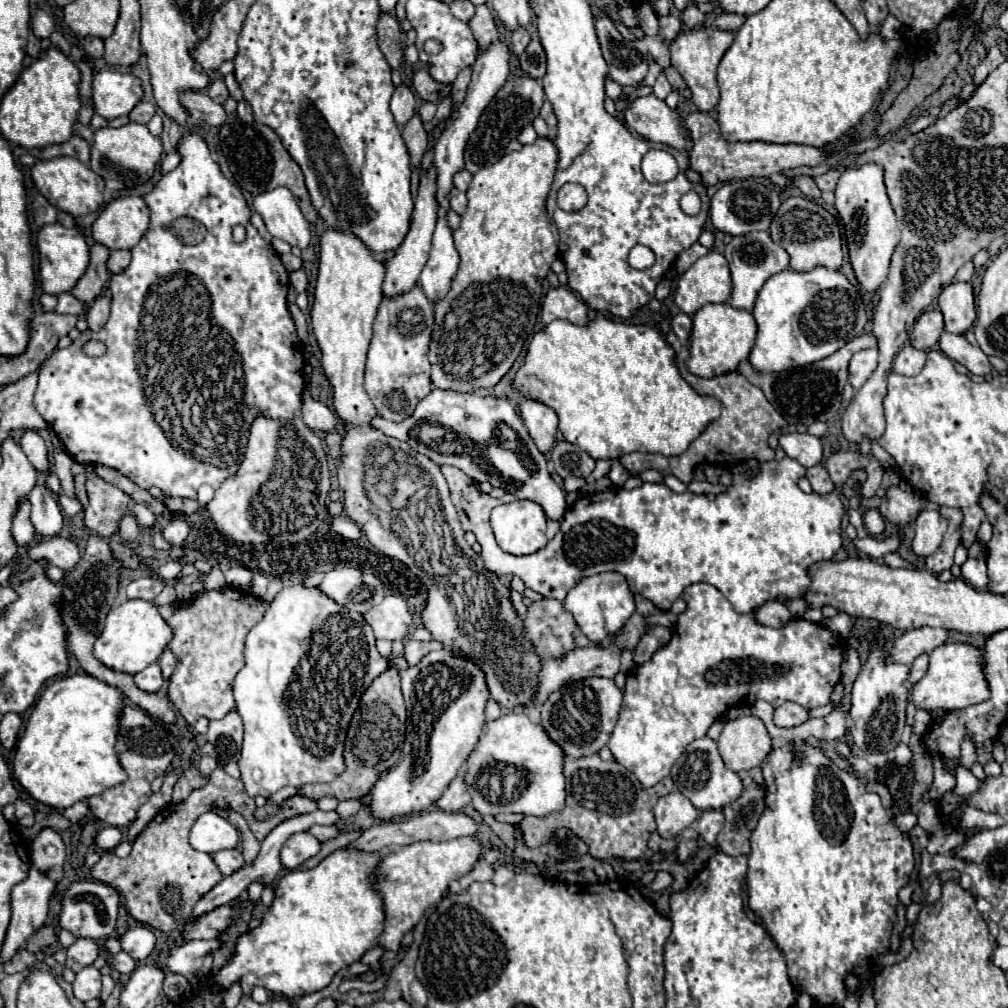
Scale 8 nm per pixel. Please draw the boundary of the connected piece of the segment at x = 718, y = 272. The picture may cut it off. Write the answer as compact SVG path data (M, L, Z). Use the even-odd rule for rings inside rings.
M711 250L699 258L681 278L675 290L675 304L681 312L693 316L701 306L711 302L729 302L733 290L727 258Z

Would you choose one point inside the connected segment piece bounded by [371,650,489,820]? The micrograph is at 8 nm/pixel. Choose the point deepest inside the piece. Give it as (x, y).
(446, 694)

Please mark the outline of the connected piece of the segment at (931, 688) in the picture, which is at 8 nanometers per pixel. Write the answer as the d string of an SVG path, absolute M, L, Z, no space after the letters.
M971 642L943 644L929 654L929 670L919 684L909 690L909 698L917 708L933 712L935 708L957 710L973 704L981 704L991 696L987 678L985 678L985 652Z

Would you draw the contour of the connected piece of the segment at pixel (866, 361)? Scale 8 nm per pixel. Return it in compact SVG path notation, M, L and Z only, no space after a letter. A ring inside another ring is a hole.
M869 348L869 350L861 350L857 352L851 362L849 362L849 384L857 390L859 386L863 386L863 382L873 374L875 366L877 366L877 348Z

